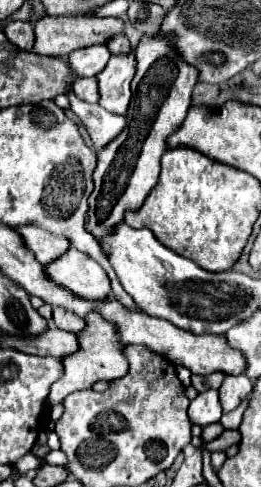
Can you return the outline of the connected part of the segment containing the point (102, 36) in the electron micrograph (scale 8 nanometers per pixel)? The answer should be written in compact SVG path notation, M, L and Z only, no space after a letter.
M44 16L36 22L34 26L34 52L44 54L44 56L60 56L68 58L72 50L86 48L92 44L106 44L112 34L122 32L122 20L118 18L86 18L86 16L76 16L76 18L66 18L66 16Z

